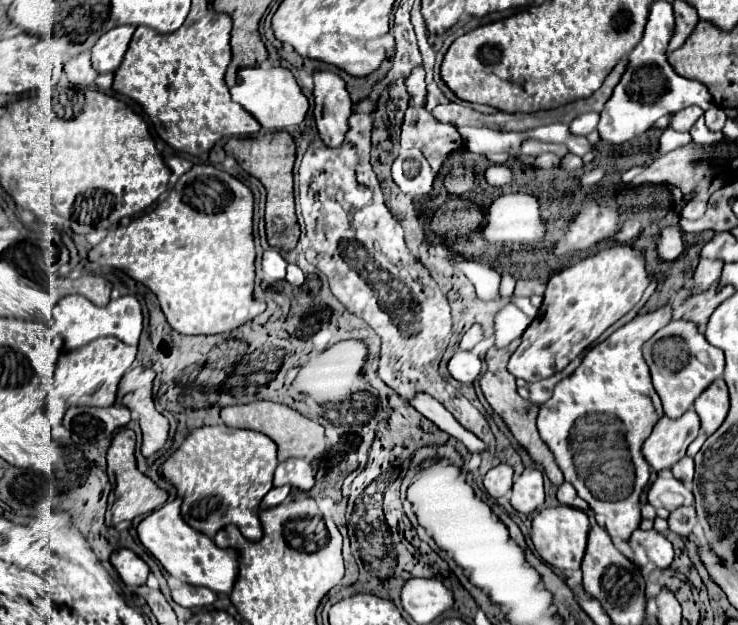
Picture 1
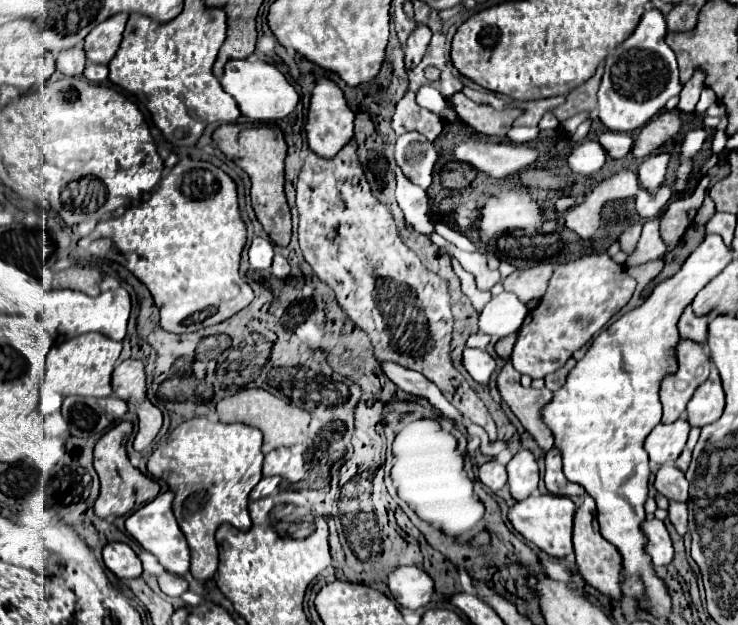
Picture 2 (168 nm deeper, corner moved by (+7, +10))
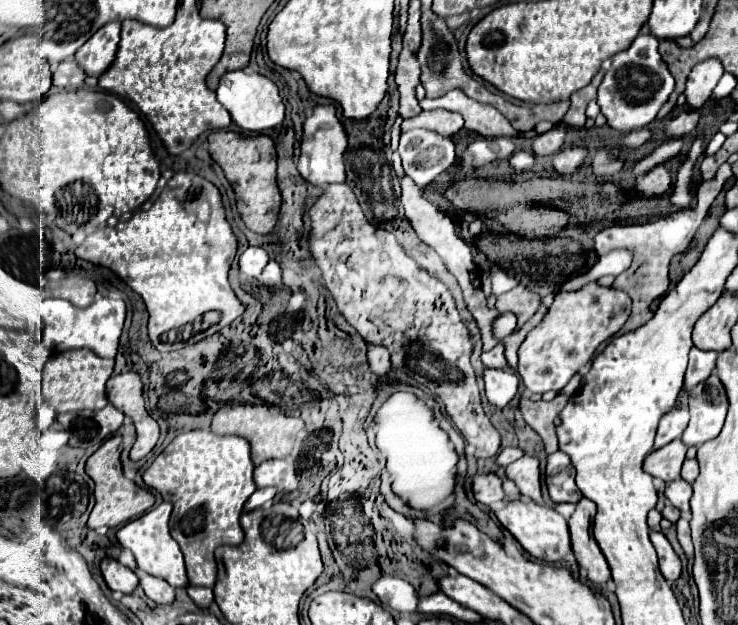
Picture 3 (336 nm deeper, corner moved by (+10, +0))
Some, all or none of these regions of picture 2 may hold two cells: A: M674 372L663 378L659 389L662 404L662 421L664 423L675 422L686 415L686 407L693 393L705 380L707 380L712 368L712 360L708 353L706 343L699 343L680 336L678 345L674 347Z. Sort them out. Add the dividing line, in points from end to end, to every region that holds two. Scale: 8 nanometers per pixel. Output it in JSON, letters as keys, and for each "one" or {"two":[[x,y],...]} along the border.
{"A":"one"}

